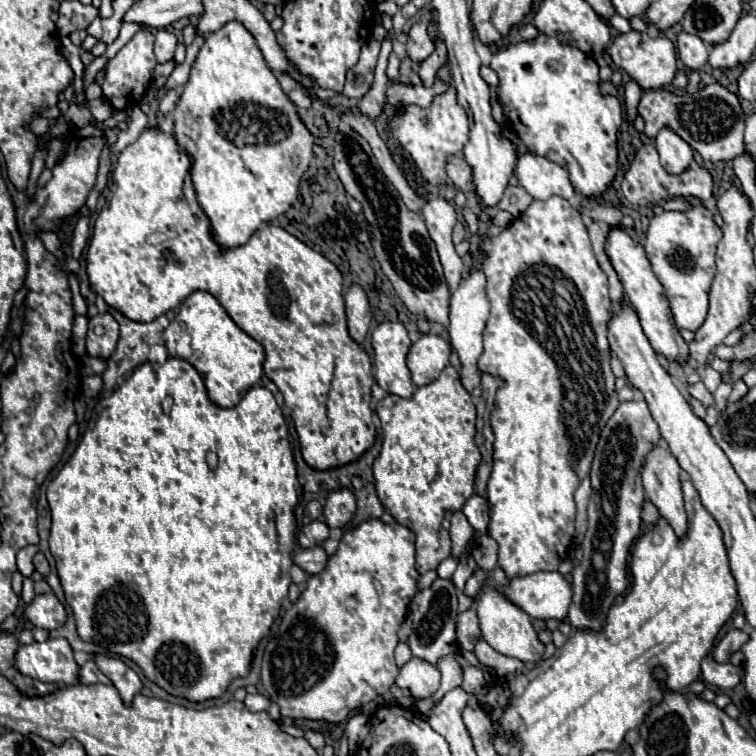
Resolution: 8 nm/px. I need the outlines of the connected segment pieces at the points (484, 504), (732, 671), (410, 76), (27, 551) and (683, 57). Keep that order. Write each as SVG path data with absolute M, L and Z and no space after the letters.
M472 495L466 501L462 511L474 529L474 537L486 535L486 531L488 531L488 501L478 495Z
M708 655L704 659L704 665L702 665L702 675L704 675L704 681L710 685L716 685L720 689L732 689L740 683L742 669L732 665L732 663L716 663Z
M404 59L400 65L400 83L402 85L422 85L418 69L420 69L420 63L412 59Z
M28 545L17 553L17 569L25 578L30 578L35 570L32 558L37 552L39 552L39 547L37 545Z
M682 31L678 35L676 47L678 47L680 61L688 69L700 69L708 61L708 45L698 35L688 35L686 31Z

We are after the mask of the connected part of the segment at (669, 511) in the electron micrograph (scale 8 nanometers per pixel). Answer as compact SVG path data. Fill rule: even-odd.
M662 445L648 451L642 467L642 483L646 497L658 507L660 515L668 519L674 531L682 537L686 533L686 513L680 485L680 465L676 457Z

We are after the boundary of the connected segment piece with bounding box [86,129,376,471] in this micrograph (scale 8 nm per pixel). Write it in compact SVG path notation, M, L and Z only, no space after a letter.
M156 129L142 131L140 137L118 155L114 177L112 177L112 187L110 187L110 195L108 195L108 203L96 215L94 229L92 229L92 239L90 239L88 253L86 253L86 273L88 273L90 289L96 295L104 297L104 301L106 301L108 307L112 307L112 309L120 311L124 317L136 319L136 321L152 321L152 319L164 315L166 311L176 309L192 291L208 291L208 293L212 293L216 299L220 299L220 305L226 309L226 313L232 317L232 321L242 331L246 331L252 339L256 339L258 343L264 345L264 349L266 349L264 373L276 383L276 387L284 395L286 407L292 411L292 419L294 419L294 425L296 425L296 431L298 431L298 437L300 437L304 461L312 469L318 469L318 471L336 469L336 467L342 467L344 463L354 463L356 459L360 459L360 455L364 455L364 451L368 451L368 447L372 447L374 437L376 437L376 427L374 427L374 421L372 421L372 407L370 407L372 385L376 383L376 379L372 375L370 355L348 333L344 299L342 299L342 273L324 255L316 253L314 249L310 249L308 245L304 245L302 241L298 241L296 237L292 237L288 231L284 231L282 227L274 227L274 225L262 225L250 237L250 241L246 245L236 247L236 249L228 249L228 251L220 253L218 251L218 245L212 241L208 217L202 213L202 209L198 207L198 201L194 197L194 188L188 171L190 171L190 157L178 147L174 135L166 135L166 133L160 133Z

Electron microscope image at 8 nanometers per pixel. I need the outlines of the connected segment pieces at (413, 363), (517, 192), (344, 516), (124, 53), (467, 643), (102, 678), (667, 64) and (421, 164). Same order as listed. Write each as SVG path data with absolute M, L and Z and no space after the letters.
M422 335L416 343L412 343L408 353L408 369L414 385L422 387L438 379L440 371L450 365L450 355L450 343L438 335Z
M510 185L506 189L502 201L498 203L498 209L504 209L504 211L508 211L508 213L512 213L516 217L516 215L522 215L532 201L534 201L532 195L528 195L528 191L524 191L520 185L518 187Z
M342 489L342 491L334 491L328 495L324 521L330 529L334 529L334 527L346 529L354 517L354 513L356 513L356 497L352 495L352 491Z
M140 29L120 51L114 59L108 61L106 67L106 79L102 83L102 93L104 99L112 105L114 111L124 111L130 105L140 103L140 99L144 97L148 85L150 85L150 75L154 71L156 65L156 57L154 57L154 33L148 29Z
M476 599L472 601L472 607L466 611L458 613L456 619L456 645L458 649L464 651L474 651L474 643L476 639L480 639L480 625L478 625L478 615L476 615Z
M86 661L80 667L80 683L94 685L94 683L110 683L110 679L94 665L94 661Z
M630 31L626 35L620 35L614 39L612 47L608 49L612 61L624 69L630 79L634 79L644 91L648 89L666 89L672 85L674 75L678 71L676 67L676 47L666 37L650 37L648 33Z
M448 65L442 67L438 71L438 75L450 85L448 93L434 97L434 101L428 109L422 109L416 105L406 107L404 113L396 115L390 123L390 135L394 135L400 141L402 149L410 155L410 159L422 173L422 179L428 183L434 183L434 185L446 181L446 171L444 171L446 157L462 155L462 147L468 141L468 117L466 117L464 109L456 103L456 91L452 87L450 67Z

